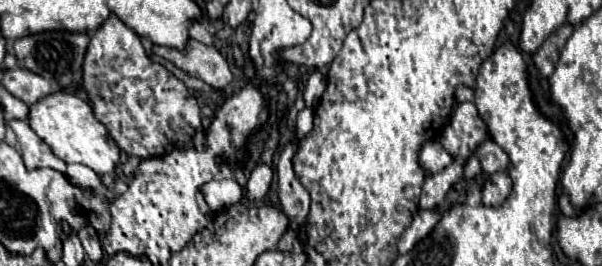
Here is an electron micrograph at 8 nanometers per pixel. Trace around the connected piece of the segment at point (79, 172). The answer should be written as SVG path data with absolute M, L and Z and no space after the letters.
M72 163L66 167L66 175L72 179L72 183L80 185L80 187L88 187L88 189L100 189L100 177L86 165L80 163Z

